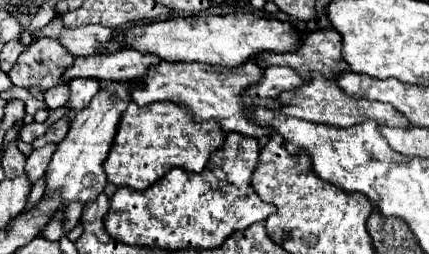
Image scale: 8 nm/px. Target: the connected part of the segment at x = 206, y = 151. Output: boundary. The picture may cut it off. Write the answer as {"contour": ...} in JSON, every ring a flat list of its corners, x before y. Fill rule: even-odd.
{"contour":[[131,101,121,117,113,147,103,167,107,173,107,181,111,181,113,185,127,185,137,191,145,191,173,167,201,173,211,153,223,147,223,141,225,131,217,121,197,123,187,107,179,107,177,103,167,101,139,107]]}

